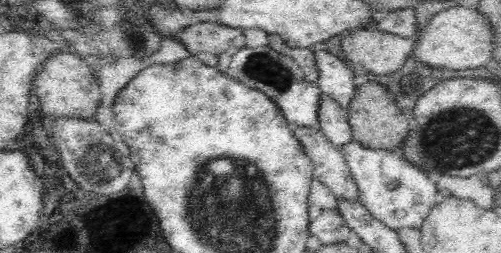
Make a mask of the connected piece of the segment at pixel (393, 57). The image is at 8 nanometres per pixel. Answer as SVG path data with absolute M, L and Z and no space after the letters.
M364 25L346 32L341 46L346 61L360 63L370 73L388 75L403 67L412 54L414 38Z

